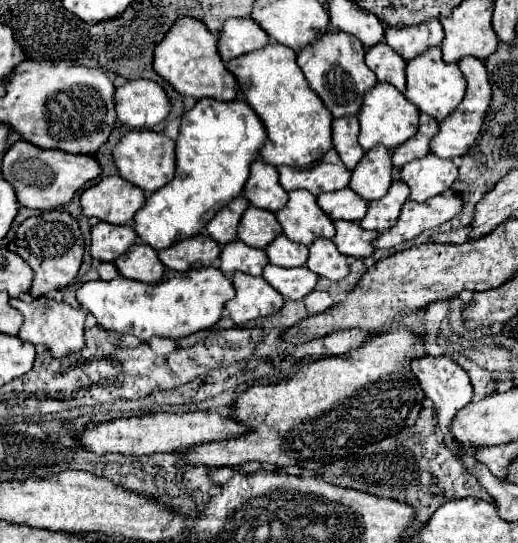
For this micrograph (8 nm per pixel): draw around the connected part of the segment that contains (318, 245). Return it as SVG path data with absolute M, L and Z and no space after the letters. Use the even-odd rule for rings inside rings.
M315 239L309 245L307 267L319 277L339 281L345 279L349 273L349 259L345 255L339 255L339 251L335 251L331 239Z

